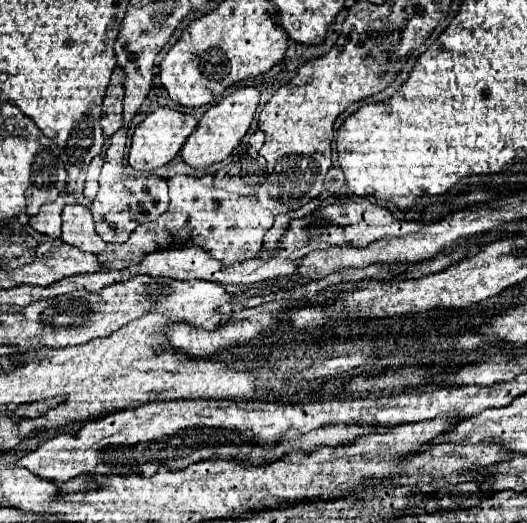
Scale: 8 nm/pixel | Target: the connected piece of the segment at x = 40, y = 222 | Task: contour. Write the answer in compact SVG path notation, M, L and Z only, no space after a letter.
M63 191L63 195L59 195L59 199L55 203L47 203L47 207L43 207L43 211L39 211L39 215L29 217L29 225L43 235L49 237L61 237L61 211L67 205L69 195L67 191Z

